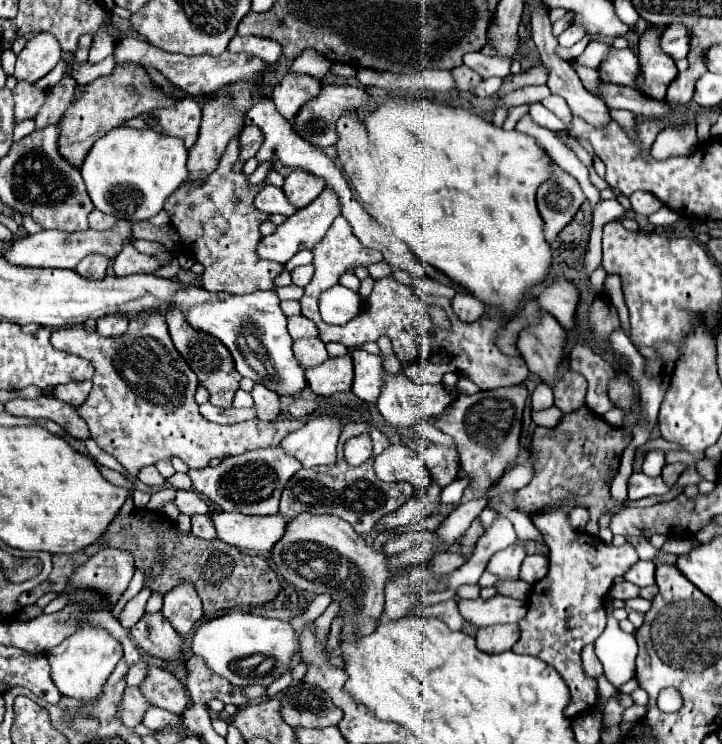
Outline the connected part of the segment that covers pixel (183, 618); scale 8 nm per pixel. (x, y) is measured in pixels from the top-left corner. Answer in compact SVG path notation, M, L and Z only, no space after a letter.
M183 583L165 595L161 613L167 617L167 621L171 621L179 635L189 635L203 617L199 595L189 583Z

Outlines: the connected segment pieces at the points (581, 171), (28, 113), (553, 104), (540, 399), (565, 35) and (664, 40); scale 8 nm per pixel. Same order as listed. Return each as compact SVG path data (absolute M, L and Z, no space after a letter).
M529 113L519 119L519 123L517 123L515 129L521 131L521 133L527 133L527 135L531 135L531 137L535 137L535 139L541 143L541 147L551 155L551 159L553 159L563 171L567 171L569 175L573 175L573 177L579 181L579 185L581 185L581 189L583 189L587 201L595 207L595 203L599 201L599 191L591 185L591 181L589 181L589 177L587 177L587 167L577 159L577 155L575 155L553 131L549 131L549 129L537 125L537 123L531 119Z
M17 81L13 89L13 99L15 99L15 123L21 123L37 115L37 111L43 107L47 99L47 93L43 93L43 89L35 89L33 83Z
M551 95L551 97L547 97L547 99L543 101L543 105L545 105L547 109L551 109L565 125L571 125L571 111L569 111L567 103L565 103L561 97Z
M539 383L531 395L531 411L541 411L553 405L553 391L545 383Z
M571 25L567 31L563 31L561 35L559 35L559 45L563 45L563 47L571 47L571 45L575 45L579 39L583 39L583 27L581 25Z
M669 25L661 35L661 47L675 61L687 57L691 49L691 31L685 25Z

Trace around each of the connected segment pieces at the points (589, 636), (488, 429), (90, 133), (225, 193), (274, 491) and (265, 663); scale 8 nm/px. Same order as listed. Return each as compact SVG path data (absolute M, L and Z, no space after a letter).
M563 501L559 509L545 511L533 517L535 527L541 531L543 541L549 545L549 573L533 583L527 617L519 621L521 637L513 645L515 653L537 655L545 663L553 665L565 679L571 691L571 703L565 709L569 719L591 711L599 705L597 679L591 679L583 671L581 649L595 641L605 629L605 599L615 577L621 577L639 561L635 549L625 543L621 547L607 547L599 537L579 535L567 523L567 513L573 509L573 501Z
M511 385L491 391L479 391L475 395L459 395L453 401L453 413L435 423L437 429L451 435L459 445L459 457L463 471L461 477L471 475L471 487L487 491L495 479L515 461L519 453L519 433L521 433L521 415L527 399L527 387Z
M117 65L111 75L99 77L99 79L87 83L83 87L83 97L79 97L79 101L75 101L59 119L59 123L57 123L57 127L59 127L59 153L63 153L63 157L67 157L67 161L71 161L71 165L81 167L81 163L85 161L93 143L99 137L103 137L107 131L123 125L125 121L129 121L145 111L167 107L173 103L175 101L163 97L161 91L157 93L157 89L151 83L151 77L147 75L147 71L143 67Z
M239 133L229 141L223 157L221 157L219 167L207 177L207 181L203 185L181 185L167 199L167 205L163 209L169 213L171 225L183 237L183 251L187 255L195 257L205 267L203 289L207 289L207 291L227 291L227 293L233 293L233 295L243 295L243 293L273 289L273 277L277 277L281 273L283 265L267 261L267 259L259 259L259 255L255 253L257 243L263 239L259 227L261 227L261 223L269 221L269 215L255 209L253 197L259 193L259 189L263 185L267 185L267 181L263 181L259 185L249 185L249 175L233 171L233 163L237 159L239 159Z
M279 447L259 451L245 451L237 457L225 457L217 467L189 469L193 491L207 497L221 511L239 511L243 515L275 515L279 511L279 497L291 475L299 471L299 461L289 457Z
M241 609L207 621L193 635L193 653L197 657L203 657L209 669L237 687L271 685L289 669L291 657L297 651L299 641L291 623L261 617Z

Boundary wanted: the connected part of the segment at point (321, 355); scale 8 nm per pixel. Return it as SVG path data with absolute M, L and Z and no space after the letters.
M319 337L313 339L297 339L293 341L293 353L297 357L297 361L309 369L313 365L323 363L325 359L329 359L327 351L325 351L325 343Z

